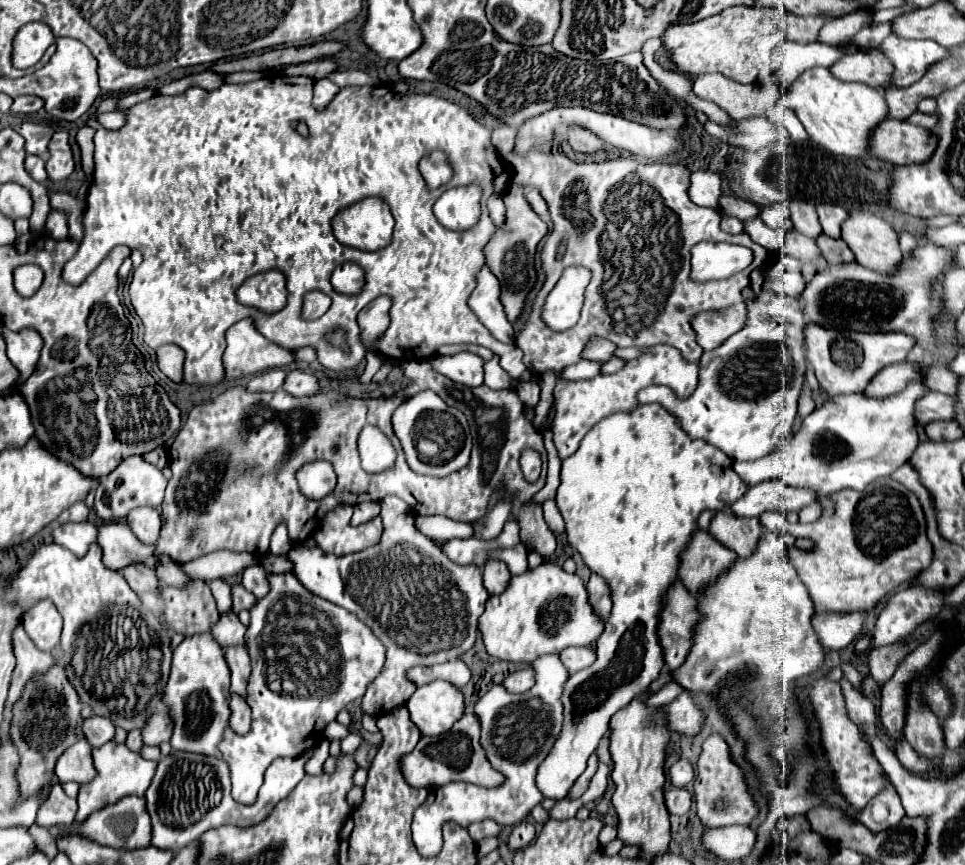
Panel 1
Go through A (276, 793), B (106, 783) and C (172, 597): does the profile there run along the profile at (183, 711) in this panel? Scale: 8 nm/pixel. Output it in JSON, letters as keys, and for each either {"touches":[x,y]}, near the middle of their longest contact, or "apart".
{"A":{"touches":[196,753]},"B":"apart","C":{"touches":[197,634]}}

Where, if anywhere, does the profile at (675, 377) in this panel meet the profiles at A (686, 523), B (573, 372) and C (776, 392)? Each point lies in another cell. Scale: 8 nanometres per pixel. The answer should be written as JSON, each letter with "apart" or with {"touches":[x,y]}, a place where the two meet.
{"A":{"touches":[595,424]},"B":{"touches":[579,379]},"C":{"touches":[670,389]}}

